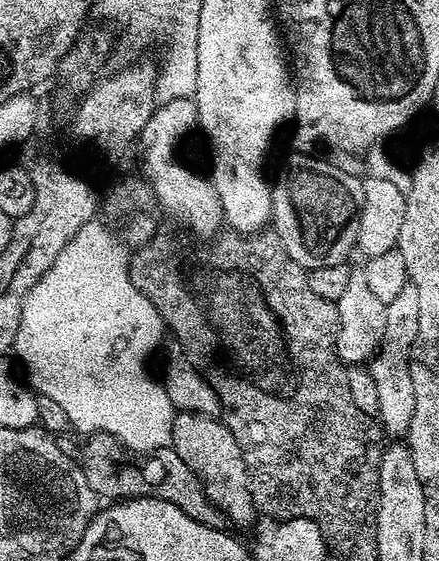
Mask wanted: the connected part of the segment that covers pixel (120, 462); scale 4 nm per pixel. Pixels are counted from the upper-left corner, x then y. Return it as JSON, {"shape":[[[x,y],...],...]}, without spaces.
{"shape":[[[92,432],[85,437],[86,445],[82,448],[80,463],[84,478],[88,478],[88,486],[97,492],[99,497],[110,502],[120,500],[133,500],[135,496],[155,496],[161,500],[172,502],[188,514],[188,518],[196,518],[204,526],[225,529],[228,521],[226,516],[204,494],[204,486],[188,465],[184,458],[176,454],[171,447],[156,449],[149,453],[150,464],[141,464],[141,459],[136,458],[135,453],[129,450],[117,437],[106,432]]]}

